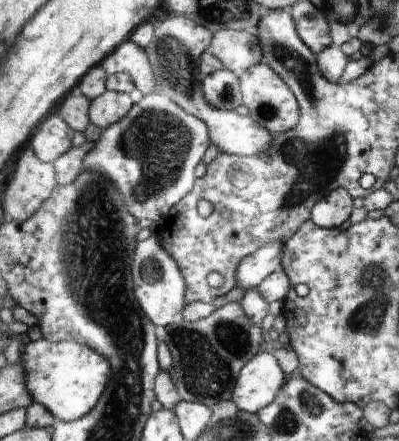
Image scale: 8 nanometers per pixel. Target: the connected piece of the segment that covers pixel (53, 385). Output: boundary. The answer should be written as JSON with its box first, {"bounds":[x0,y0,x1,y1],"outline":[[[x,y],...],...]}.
{"bounds":[23,337,116,422],"outline":[[[45,337],[24,346],[23,364],[33,400],[67,422],[78,421],[98,407],[116,371],[104,355],[88,345],[76,341],[52,342]]]}

